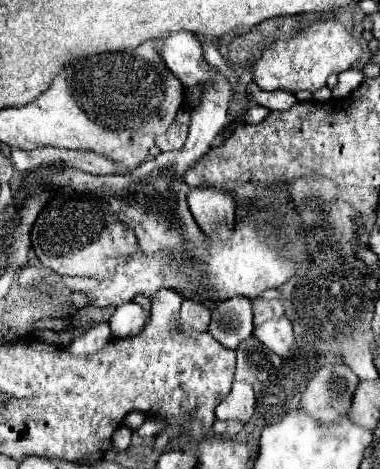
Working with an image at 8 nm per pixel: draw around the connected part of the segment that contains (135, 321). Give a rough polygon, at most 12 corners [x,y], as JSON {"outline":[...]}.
{"outline":[[137,303],[115,309],[113,337],[133,337],[147,323]]}

